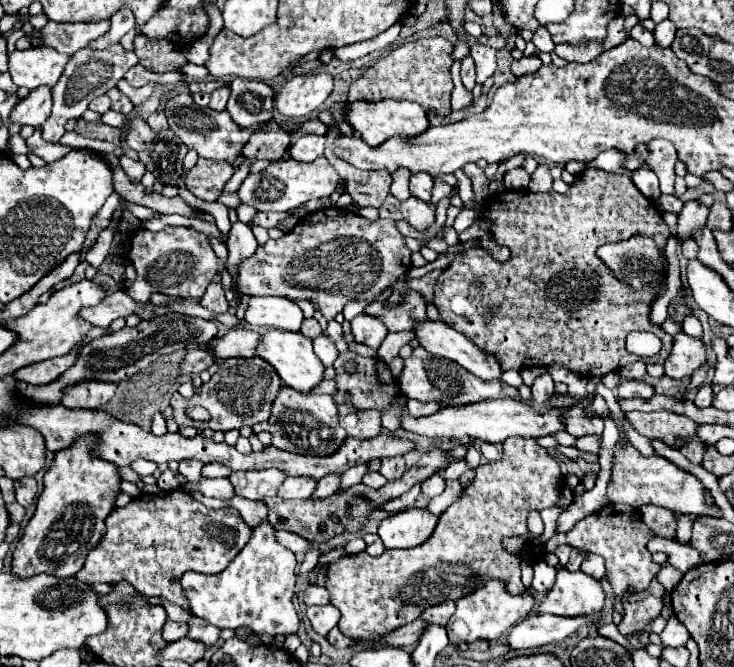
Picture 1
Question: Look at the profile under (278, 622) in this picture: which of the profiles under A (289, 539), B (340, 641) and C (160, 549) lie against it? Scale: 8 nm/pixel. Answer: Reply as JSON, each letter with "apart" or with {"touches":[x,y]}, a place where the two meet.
{"A":{"touches":[282,544]},"B":"apart","C":{"touches":[209,574]}}

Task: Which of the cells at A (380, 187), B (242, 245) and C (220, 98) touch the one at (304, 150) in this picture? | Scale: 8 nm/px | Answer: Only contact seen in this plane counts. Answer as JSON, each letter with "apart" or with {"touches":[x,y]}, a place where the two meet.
{"A":{"touches":[325,145]},"B":"apart","C":"apart"}

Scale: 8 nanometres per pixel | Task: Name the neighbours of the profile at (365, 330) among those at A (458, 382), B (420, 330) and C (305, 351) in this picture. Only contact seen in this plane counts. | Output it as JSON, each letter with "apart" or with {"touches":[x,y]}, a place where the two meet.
{"A":"apart","B":"apart","C":"apart"}

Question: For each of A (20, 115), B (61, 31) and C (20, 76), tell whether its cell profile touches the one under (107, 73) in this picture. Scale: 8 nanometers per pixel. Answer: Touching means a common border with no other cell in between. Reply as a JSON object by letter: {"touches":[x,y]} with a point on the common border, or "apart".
{"A":{"touches":[51,107]},"B":{"touches":[78,50]},"C":{"touches":[62,73]}}

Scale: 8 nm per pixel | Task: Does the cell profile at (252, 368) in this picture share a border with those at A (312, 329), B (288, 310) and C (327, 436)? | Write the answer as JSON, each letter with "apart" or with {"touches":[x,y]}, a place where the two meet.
{"A":"apart","B":"apart","C":{"touches":[270,409]}}

